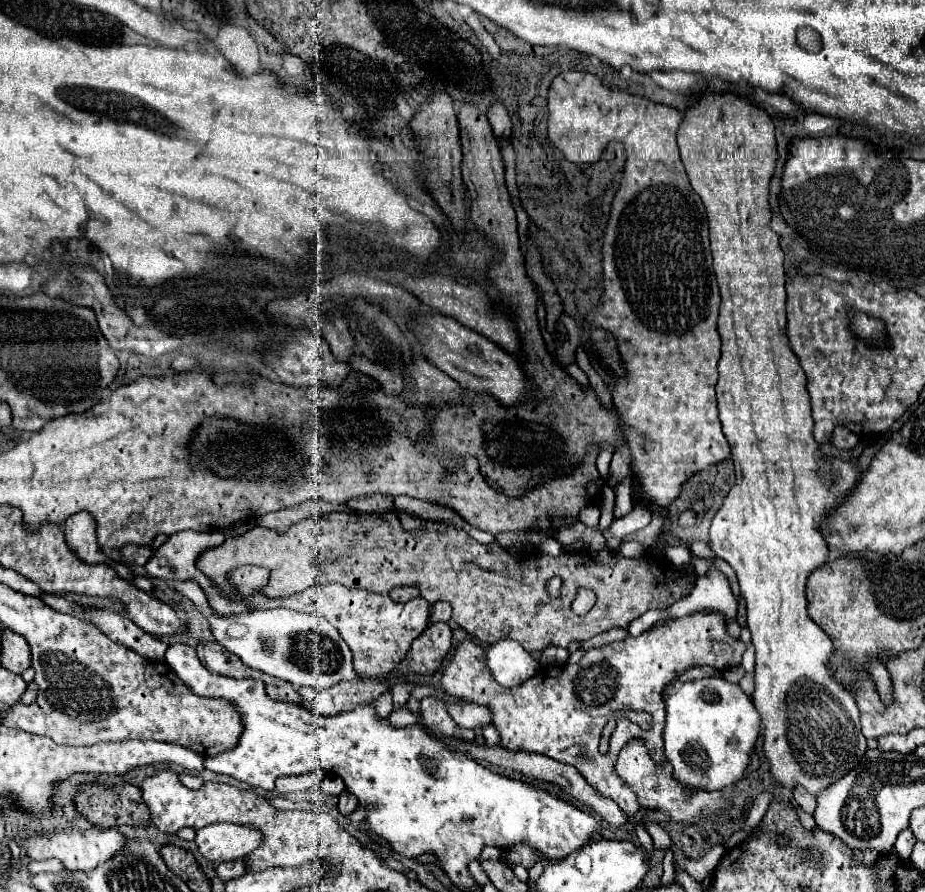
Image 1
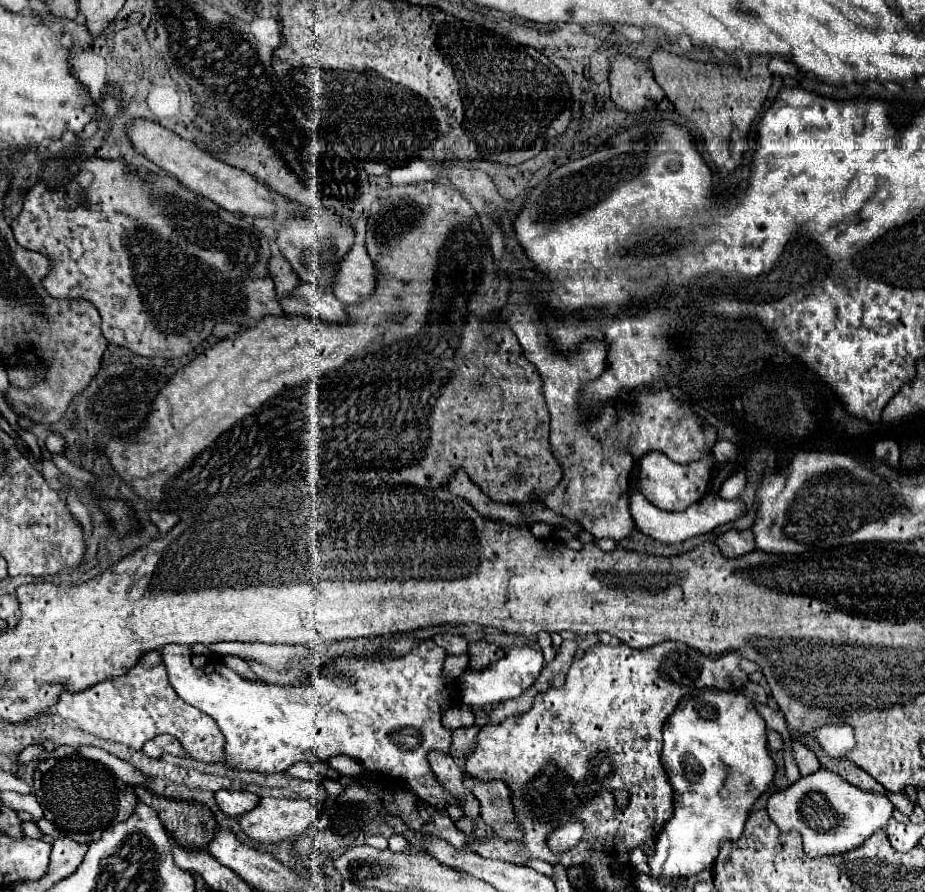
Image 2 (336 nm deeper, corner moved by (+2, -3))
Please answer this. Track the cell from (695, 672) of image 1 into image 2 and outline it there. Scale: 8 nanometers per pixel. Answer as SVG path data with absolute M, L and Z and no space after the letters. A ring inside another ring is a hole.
M795 742L791 746L791 754L793 754L793 758L795 758L797 766L799 766L801 776L809 776L809 774L813 774L813 772L817 772L821 768L817 756L809 748L805 748L801 742Z

